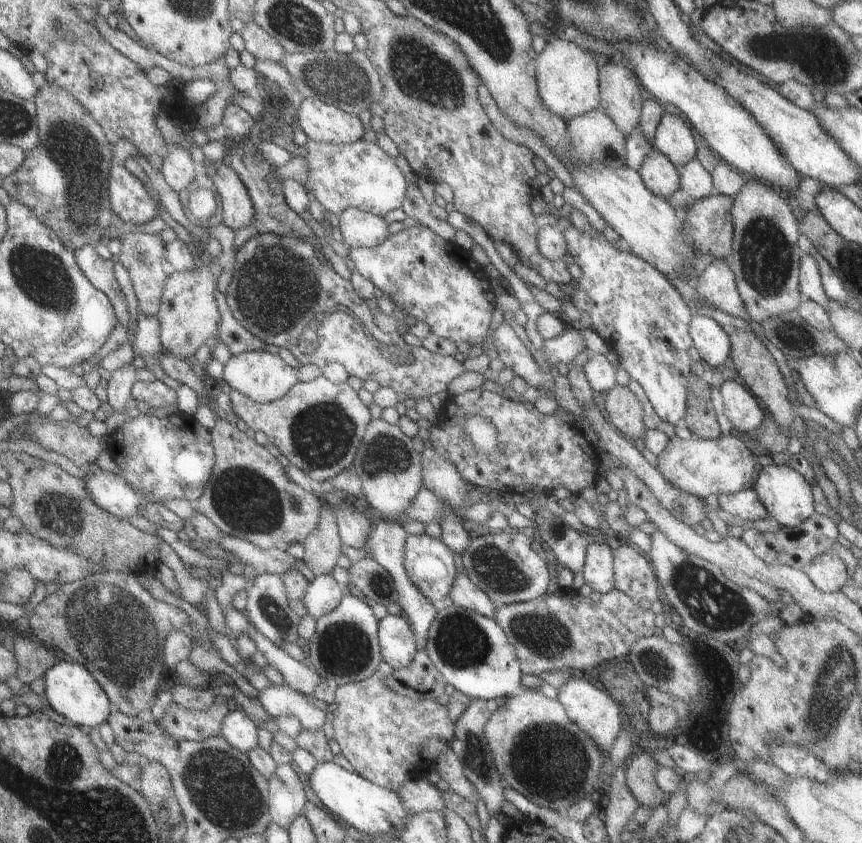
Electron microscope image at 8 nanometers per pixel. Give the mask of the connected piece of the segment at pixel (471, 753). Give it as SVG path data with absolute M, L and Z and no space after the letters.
M508 696L490 700L472 699L472 702L468 704L468 708L462 712L455 722L454 740L452 740L454 754L462 762L463 775L476 788L479 797L486 804L486 808L490 814L489 816L492 816L492 818L496 818L496 814L502 813L503 805L508 800L502 794L504 784L500 780L498 768L494 764L494 758L490 754L490 748L488 748L488 742L486 742L486 736L484 736L484 726L488 722L488 718L503 704L506 704L506 702L508 702Z

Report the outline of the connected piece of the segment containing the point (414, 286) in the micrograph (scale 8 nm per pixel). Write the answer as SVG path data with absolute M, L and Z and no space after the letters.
M427 226L405 227L397 234L388 235L382 244L372 248L341 245L338 251L345 259L349 258L355 263L355 271L370 280L378 293L393 299L395 306L404 312L406 321L425 322L432 334L447 338L456 345L462 342L470 346L482 345L486 334L492 329L494 320L497 319L494 308L494 284L484 268L473 259L469 251L459 247L456 242L442 239Z

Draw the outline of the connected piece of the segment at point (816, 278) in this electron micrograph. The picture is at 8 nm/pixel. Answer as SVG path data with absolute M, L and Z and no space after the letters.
M801 254L799 264L800 292L802 297L812 300L822 308L828 308L829 298L822 288L820 268L810 254Z

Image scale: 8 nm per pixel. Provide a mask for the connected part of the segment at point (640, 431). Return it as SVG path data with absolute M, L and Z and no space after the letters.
M614 385L607 390L603 411L610 425L631 440L642 438L647 427L642 420L643 406L626 385Z

